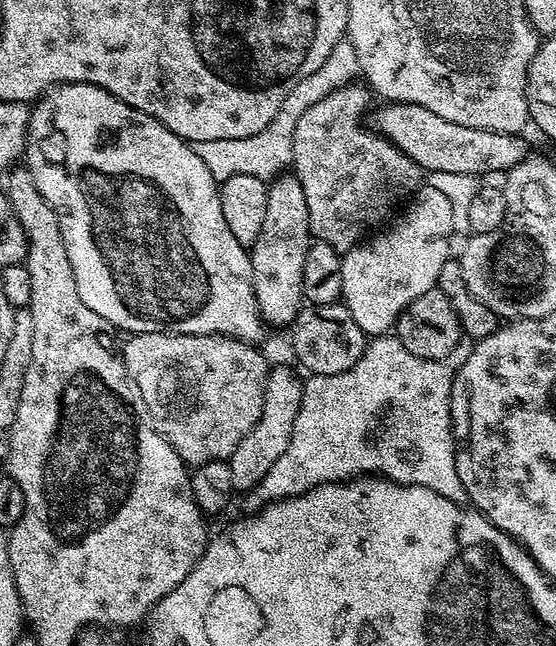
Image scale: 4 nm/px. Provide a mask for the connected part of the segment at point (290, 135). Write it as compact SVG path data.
M347 38L342 39L338 42L338 46L334 46L334 50L330 50L326 62L322 62L322 66L314 70L314 74L306 74L306 78L302 78L298 86L290 90L286 102L282 102L278 114L274 114L266 130L258 130L258 134L250 134L250 138L218 138L218 142L194 142L191 144L194 154L202 158L206 170L210 170L210 174L218 182L234 178L234 174L250 174L259 180L271 182L277 176L287 173L292 167L294 130L298 130L302 114L306 114L306 110L310 110L314 102L322 102L326 94L345 88L359 76L358 53L354 50L354 42L350 42Z

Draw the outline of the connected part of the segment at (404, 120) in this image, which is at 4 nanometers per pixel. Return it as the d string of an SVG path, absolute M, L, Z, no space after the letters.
M384 102L381 105L380 109L375 109L375 131L398 146L398 150L405 152L425 173L445 171L475 178L488 176L491 172L506 174L530 155L523 135L511 136L494 130L478 130L474 126L458 126L458 122L446 122L446 118L438 118L434 110L426 110L426 106L417 104Z

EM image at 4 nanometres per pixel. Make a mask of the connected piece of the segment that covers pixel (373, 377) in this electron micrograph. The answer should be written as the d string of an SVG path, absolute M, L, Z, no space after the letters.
M385 334L367 341L364 353L350 370L329 376L309 375L308 380L303 381L304 393L298 418L294 418L290 446L286 446L282 458L270 466L262 482L246 493L246 500L255 506L263 506L301 496L320 484L339 484L365 474L379 474L396 484L426 486L426 490L434 490L442 494L442 498L464 504L468 495L462 486L462 478L458 478L456 439L450 418L450 390L454 375L453 365L450 365L443 360L418 358L418 354L410 354L410 350L402 346L395 334Z

